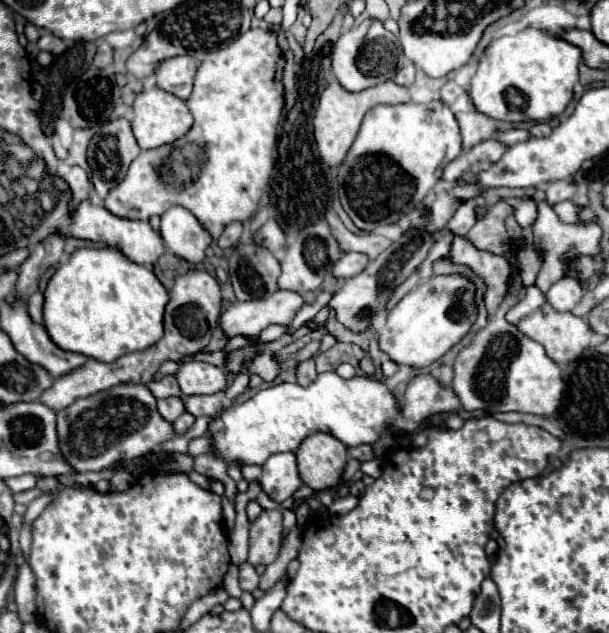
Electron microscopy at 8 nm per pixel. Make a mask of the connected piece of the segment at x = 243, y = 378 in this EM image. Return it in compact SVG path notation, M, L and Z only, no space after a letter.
M246 372L239 373L232 385L225 391L226 396L232 400L236 399L248 388L249 377L250 375Z

